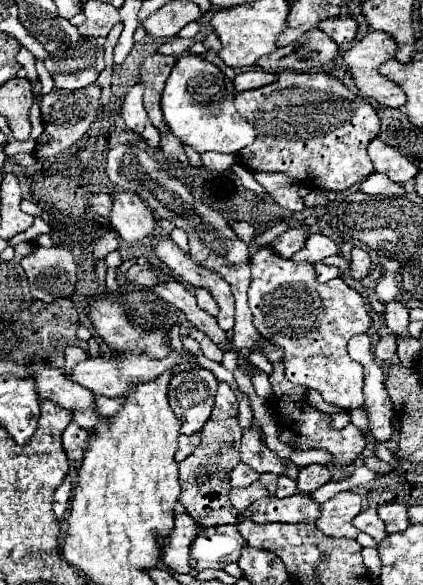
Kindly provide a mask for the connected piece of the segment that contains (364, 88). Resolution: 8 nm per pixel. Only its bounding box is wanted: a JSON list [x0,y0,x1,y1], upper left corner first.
[342,30,406,108]

